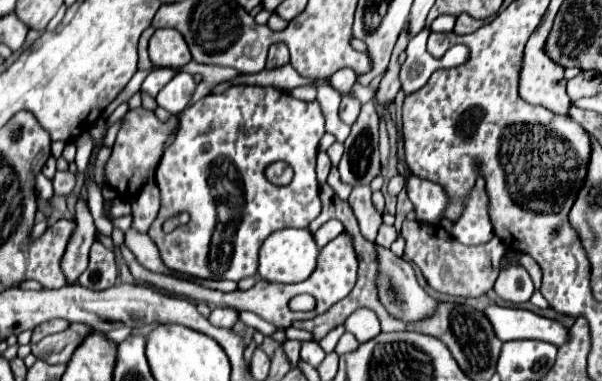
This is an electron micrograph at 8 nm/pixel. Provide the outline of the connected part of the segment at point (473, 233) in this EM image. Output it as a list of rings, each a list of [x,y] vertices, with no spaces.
[[[476,181],[474,191],[466,199],[464,215],[460,217],[460,221],[456,221],[456,227],[452,227],[452,235],[460,243],[480,245],[480,243],[488,243],[494,237],[486,207],[488,207],[488,197],[484,191],[484,181],[480,183]]]

